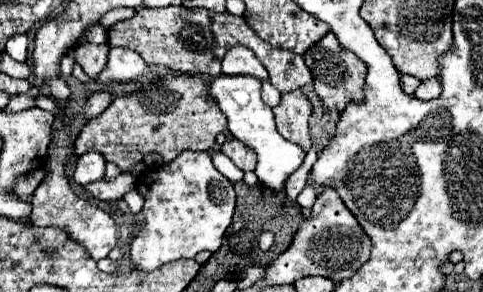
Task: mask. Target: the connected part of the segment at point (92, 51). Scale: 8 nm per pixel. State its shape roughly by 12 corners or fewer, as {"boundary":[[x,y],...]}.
{"boundary":[[80,45],[76,61],[94,81],[108,61],[110,45]]}

